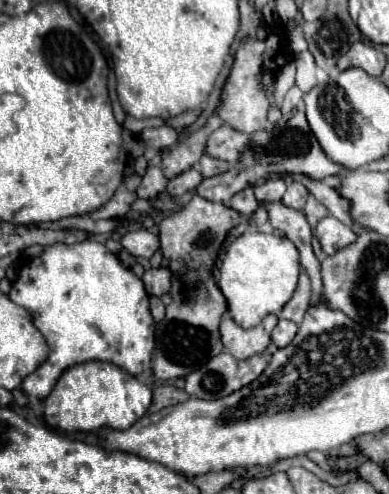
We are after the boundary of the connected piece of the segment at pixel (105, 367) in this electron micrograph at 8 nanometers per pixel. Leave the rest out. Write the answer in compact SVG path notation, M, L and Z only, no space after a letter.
M87 361L67 369L51 395L43 401L45 421L63 431L97 431L101 427L127 429L151 405L151 389L115 363Z

